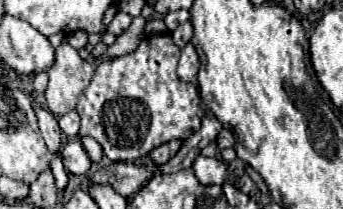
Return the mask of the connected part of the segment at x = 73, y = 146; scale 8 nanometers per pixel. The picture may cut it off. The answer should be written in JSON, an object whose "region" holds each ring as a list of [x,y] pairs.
{"region":[[[69,141],[63,151],[63,165],[69,173],[73,175],[87,175],[91,169],[91,159],[85,151],[85,147],[81,145],[81,141]]]}

